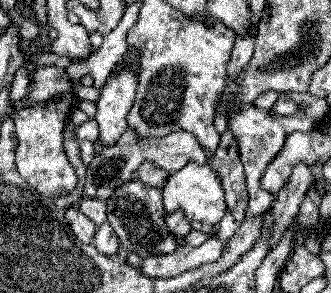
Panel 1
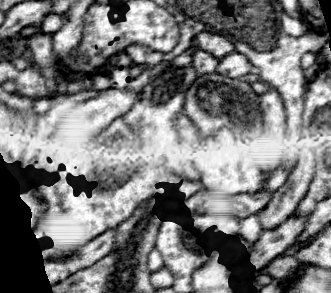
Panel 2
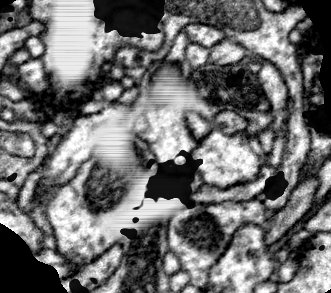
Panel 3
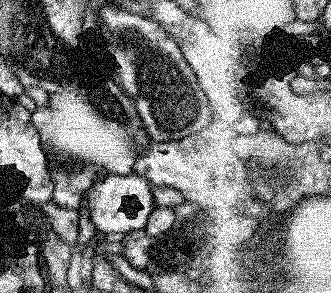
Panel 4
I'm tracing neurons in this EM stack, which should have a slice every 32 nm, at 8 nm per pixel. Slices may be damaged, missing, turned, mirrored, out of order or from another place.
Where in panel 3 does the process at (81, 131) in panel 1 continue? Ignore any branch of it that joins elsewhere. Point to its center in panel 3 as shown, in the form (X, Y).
(112, 90)

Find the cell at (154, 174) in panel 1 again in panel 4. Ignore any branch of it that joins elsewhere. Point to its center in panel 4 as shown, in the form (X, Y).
(164, 197)

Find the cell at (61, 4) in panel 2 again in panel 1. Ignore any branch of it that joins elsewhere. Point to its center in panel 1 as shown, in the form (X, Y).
(0, 104)

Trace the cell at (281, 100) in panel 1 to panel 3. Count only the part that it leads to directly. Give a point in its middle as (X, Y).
(178, 279)

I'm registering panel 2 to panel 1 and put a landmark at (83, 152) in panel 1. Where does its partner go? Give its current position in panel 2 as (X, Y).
(142, 66)

